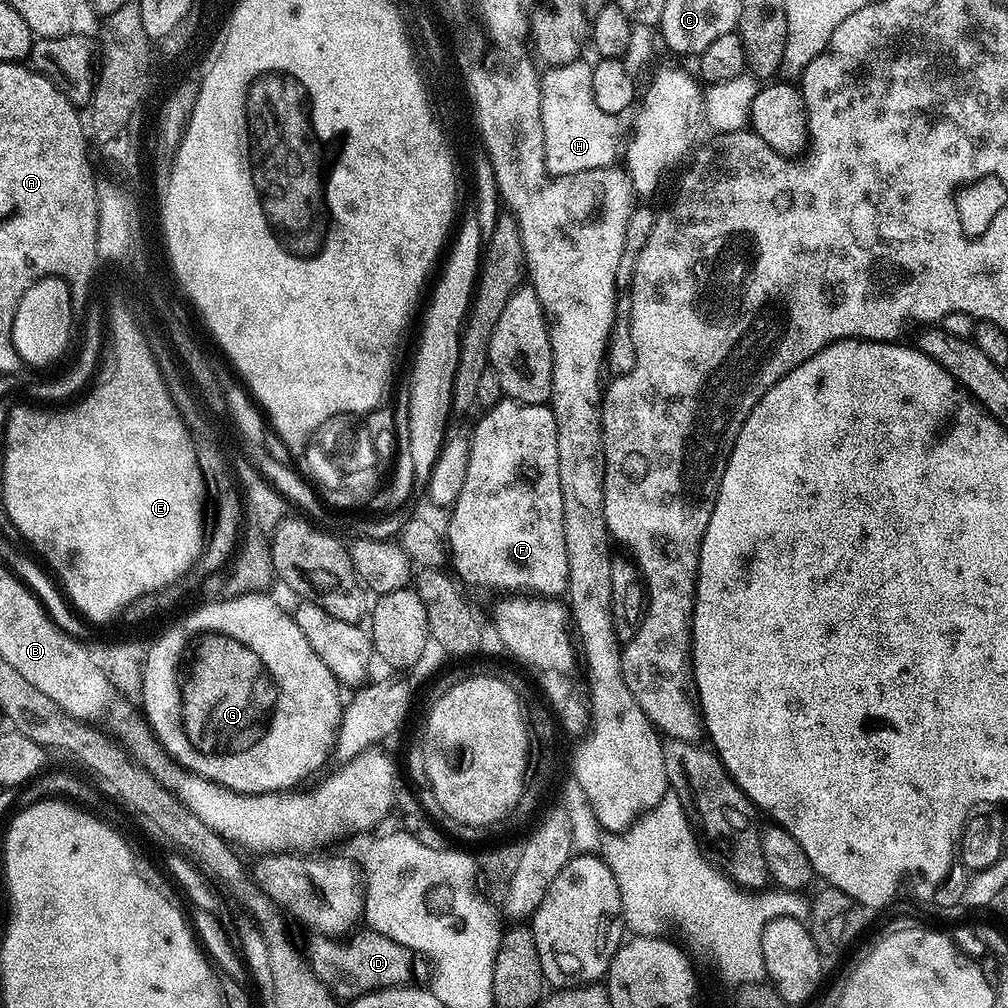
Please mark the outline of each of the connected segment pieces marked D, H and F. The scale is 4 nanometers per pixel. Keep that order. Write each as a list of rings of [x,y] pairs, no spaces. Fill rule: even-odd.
[[[364,926],[343,938],[321,934],[312,937],[308,950],[306,948],[308,965],[312,968],[312,973],[328,987],[328,991],[341,1001],[350,1002],[367,992],[398,988],[411,981],[408,979],[412,976],[413,952],[394,942],[394,938],[386,938],[386,934]]]
[[[581,58],[571,60],[568,64],[557,64],[547,69],[540,77],[540,105],[542,106],[542,134],[544,135],[544,161],[548,167],[548,175],[554,176],[580,176],[588,172],[595,173],[597,168],[606,168],[615,165],[618,160],[618,153],[622,148],[622,136],[620,140],[620,120],[617,117],[606,114],[606,110],[601,110],[598,102],[594,102],[594,90],[592,89],[592,64],[587,59]]]
[[[501,399],[499,404],[491,405],[488,412],[470,432],[470,462],[466,466],[466,482],[462,485],[462,494],[458,494],[456,503],[450,509],[452,517],[448,520],[446,530],[446,548],[450,553],[450,564],[456,567],[455,575],[469,589],[497,588],[500,592],[510,594],[535,594],[540,598],[560,598],[568,590],[568,555],[566,554],[566,534],[564,533],[564,511],[562,510],[562,482],[558,478],[558,426],[556,415],[548,404],[519,404],[516,400]]]

